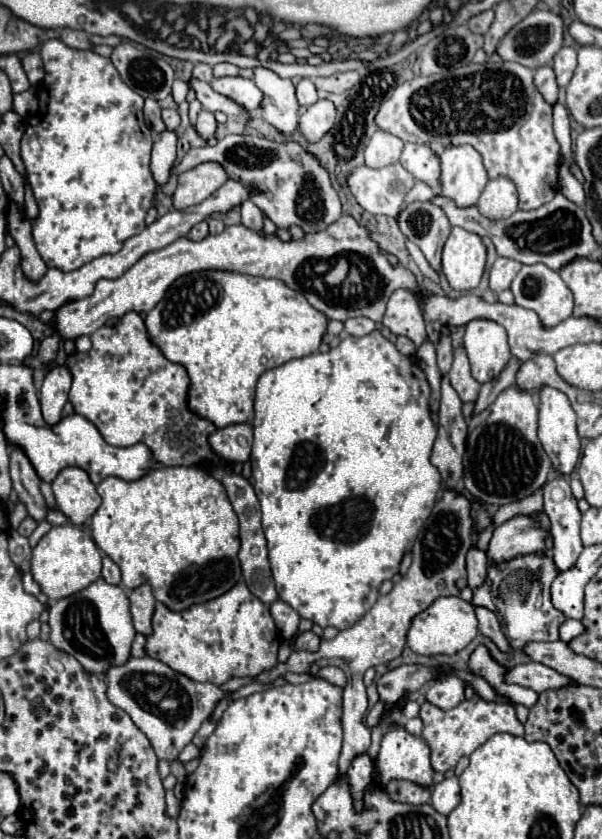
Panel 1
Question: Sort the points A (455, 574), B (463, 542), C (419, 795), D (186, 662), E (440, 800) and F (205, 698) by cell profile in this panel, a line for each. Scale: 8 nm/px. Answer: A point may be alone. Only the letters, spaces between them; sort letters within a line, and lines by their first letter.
A B
C
D
E
F

